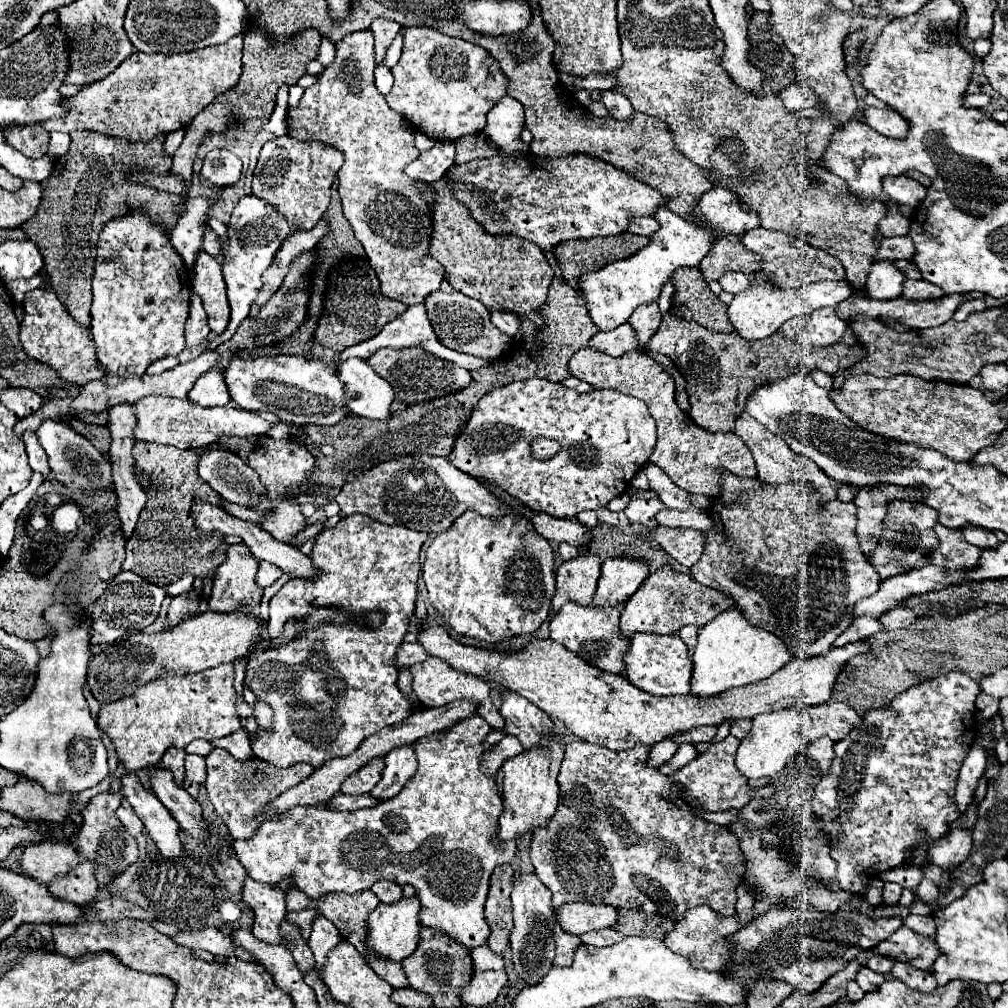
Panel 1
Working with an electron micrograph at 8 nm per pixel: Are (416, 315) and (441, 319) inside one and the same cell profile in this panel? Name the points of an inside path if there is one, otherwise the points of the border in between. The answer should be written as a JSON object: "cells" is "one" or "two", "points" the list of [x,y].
{"cells":"two","points":[[425,302],[428,319],[442,345],[462,353]]}

